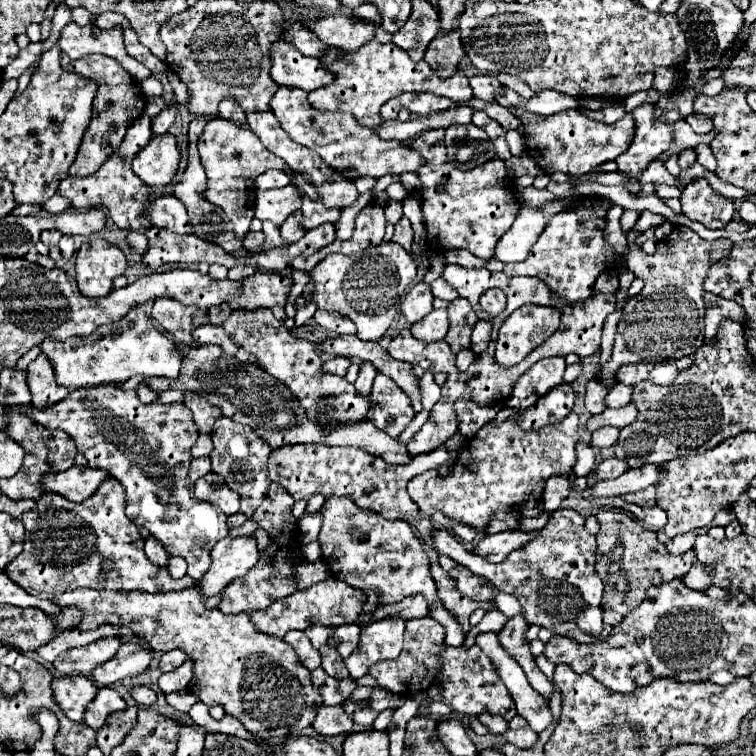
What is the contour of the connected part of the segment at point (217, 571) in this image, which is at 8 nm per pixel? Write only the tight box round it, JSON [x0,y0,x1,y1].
[198,536,258,598]

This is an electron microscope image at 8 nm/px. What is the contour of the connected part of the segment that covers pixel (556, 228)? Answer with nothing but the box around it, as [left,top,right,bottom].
[504,204,614,302]

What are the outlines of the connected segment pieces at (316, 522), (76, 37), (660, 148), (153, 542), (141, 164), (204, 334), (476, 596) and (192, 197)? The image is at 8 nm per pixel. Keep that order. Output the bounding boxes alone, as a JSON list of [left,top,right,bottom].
[[298,512,322,544],[60,22,152,80],[616,104,672,176],[146,536,168,566],[132,134,180,186],[192,326,236,356],[450,568,494,600],[174,116,242,252]]

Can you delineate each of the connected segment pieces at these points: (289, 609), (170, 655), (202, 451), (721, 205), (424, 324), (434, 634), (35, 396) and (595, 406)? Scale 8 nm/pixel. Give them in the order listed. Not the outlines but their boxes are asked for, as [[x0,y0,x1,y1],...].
[[248,576,366,636],[160,650,188,672],[192,436,212,458],[682,178,734,230],[412,310,448,342],[370,616,516,722],[28,356,68,410],[584,378,608,414]]

